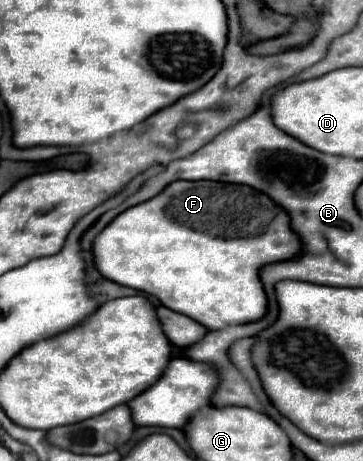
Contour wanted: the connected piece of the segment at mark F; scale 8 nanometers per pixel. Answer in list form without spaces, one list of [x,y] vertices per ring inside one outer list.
[[[174,181],[152,201],[120,213],[94,241],[100,273],[120,285],[158,297],[168,309],[188,315],[208,329],[244,325],[266,315],[268,299],[260,269],[302,255],[302,241],[290,229],[290,217],[268,195],[248,187],[214,181]]]

